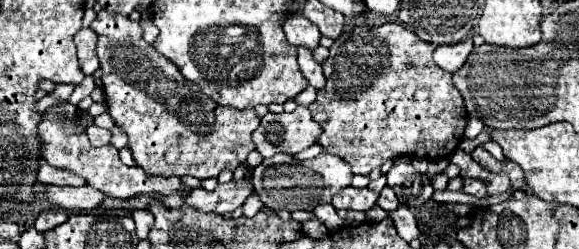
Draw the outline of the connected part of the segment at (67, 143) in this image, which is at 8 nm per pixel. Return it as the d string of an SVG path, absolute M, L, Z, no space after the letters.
M61 103L51 107L45 113L45 119L39 125L39 135L43 139L43 157L49 161L49 165L67 169L75 175L81 175L87 179L87 185L103 191L107 197L119 197L119 199L129 199L135 195L147 195L147 193L159 193L167 197L169 193L189 193L191 187L183 185L179 177L161 177L161 175L147 175L139 167L127 167L121 163L117 149L113 145L103 145L103 147L93 147L87 139L85 133L79 133L75 129L75 123L71 117L77 113L77 107L69 103Z

